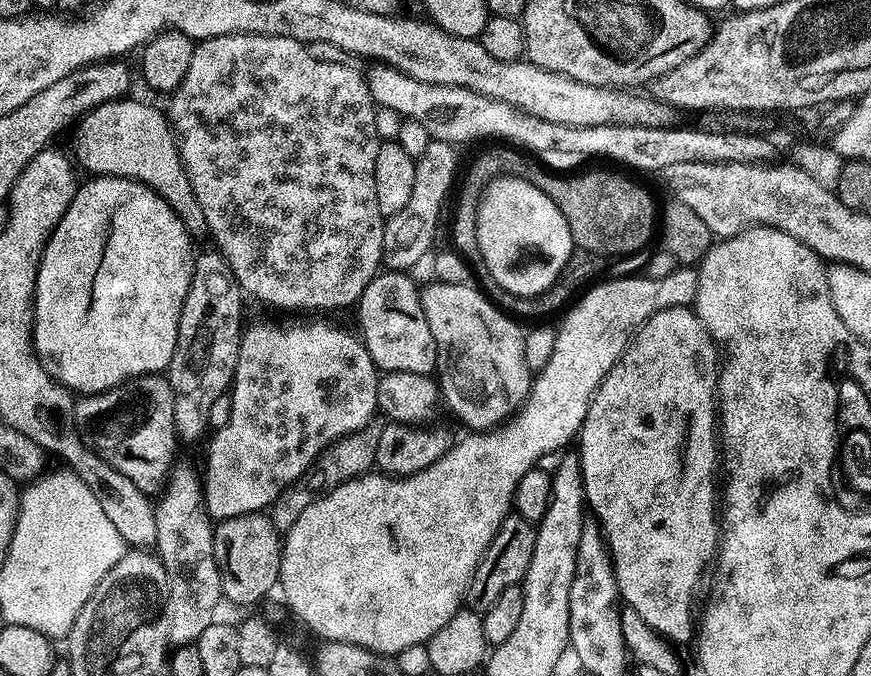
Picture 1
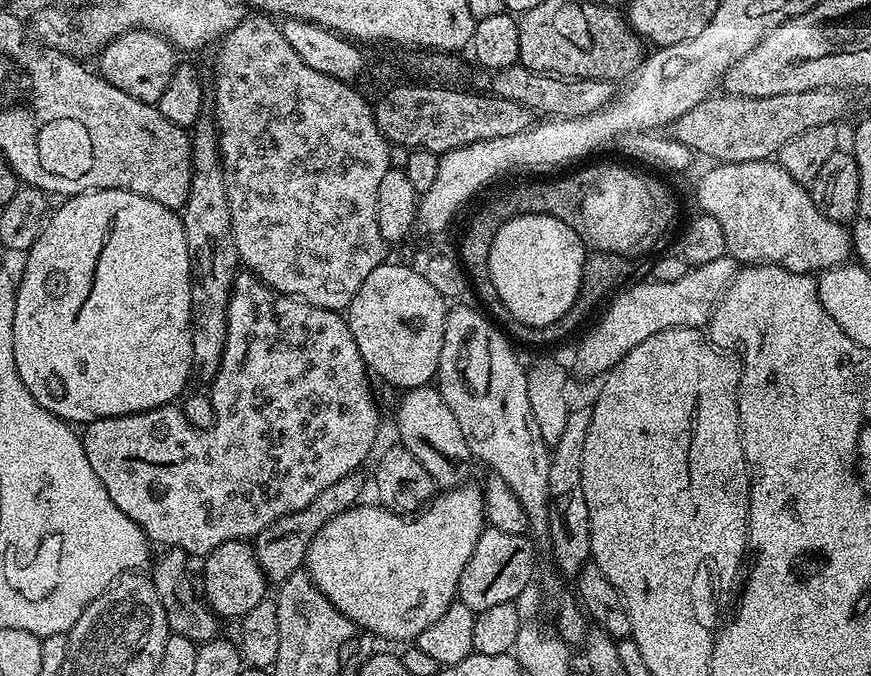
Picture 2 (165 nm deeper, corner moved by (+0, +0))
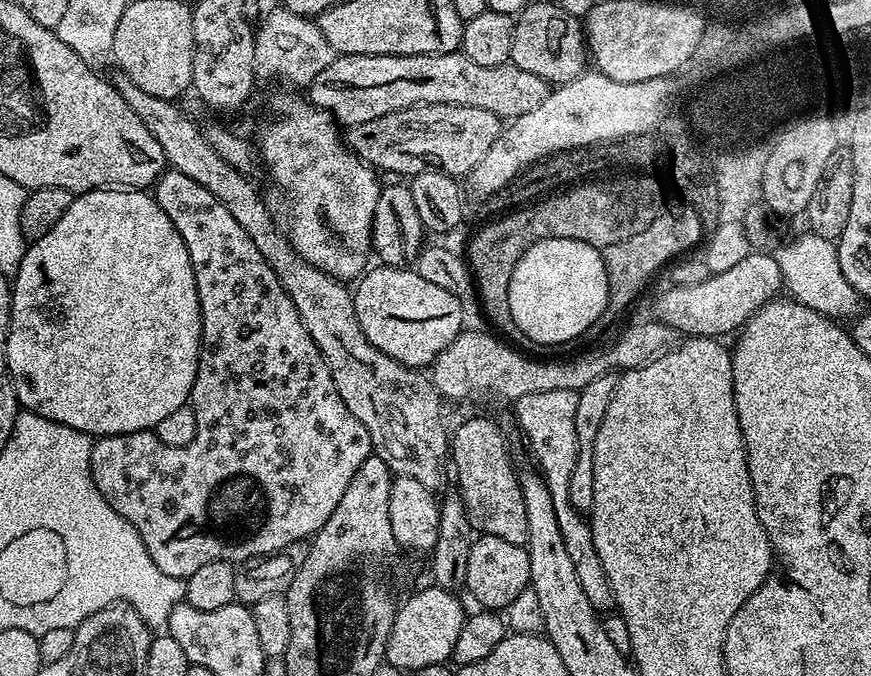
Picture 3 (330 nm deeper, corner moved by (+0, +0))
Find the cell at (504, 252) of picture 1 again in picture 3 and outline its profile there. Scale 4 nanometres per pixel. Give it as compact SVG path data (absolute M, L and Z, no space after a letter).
M574 238L534 242L514 266L508 300L514 322L533 345L578 339L600 315L608 312L608 274L601 249Z

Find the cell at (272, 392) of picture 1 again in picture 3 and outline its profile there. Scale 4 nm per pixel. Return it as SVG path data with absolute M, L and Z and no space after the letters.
M175 170L165 171L164 175L156 181L154 198L158 206L162 206L166 218L174 222L174 230L178 230L182 242L186 242L186 250L190 254L190 262L196 275L196 289L200 299L200 323L208 320L208 328L228 328L228 352L244 352L244 400L224 400L224 408L216 408L216 416L224 412L228 420L216 420L216 428L212 428L212 420L206 415L198 415L198 434L194 442L190 442L190 446L185 448L166 446L151 431L99 437L92 445L92 481L98 486L106 502L110 502L110 506L114 506L114 510L122 514L122 518L126 518L130 526L136 528L150 558L154 558L154 566L158 566L162 574L186 578L194 574L198 566L206 566L206 562L215 560L243 562L257 556L271 556L274 552L291 549L296 546L292 544L298 543L299 540L307 541L315 536L316 531L326 522L326 518L334 514L334 506L342 502L342 494L346 494L346 486L350 486L350 478L354 478L358 466L362 466L362 462L366 462L366 458L373 455L374 449L366 426L362 426L362 422L358 422L358 418L350 414L346 402L342 402L334 386L334 378L330 374L328 363L318 350L314 338L310 338L294 302L286 294L282 282L278 282L274 270L262 258L258 246L250 242L250 234L246 234L242 226L238 226L238 218L234 218L234 214L230 214L230 210L226 210L226 206L222 206L222 202L218 202L218 198L210 194L210 190L194 182L194 178L186 178L186 174Z

